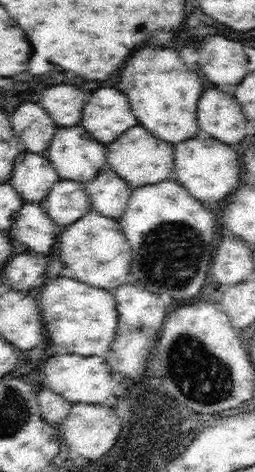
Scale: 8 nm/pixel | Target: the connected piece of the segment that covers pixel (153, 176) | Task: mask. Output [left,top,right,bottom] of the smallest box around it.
[105,122,175,188]

